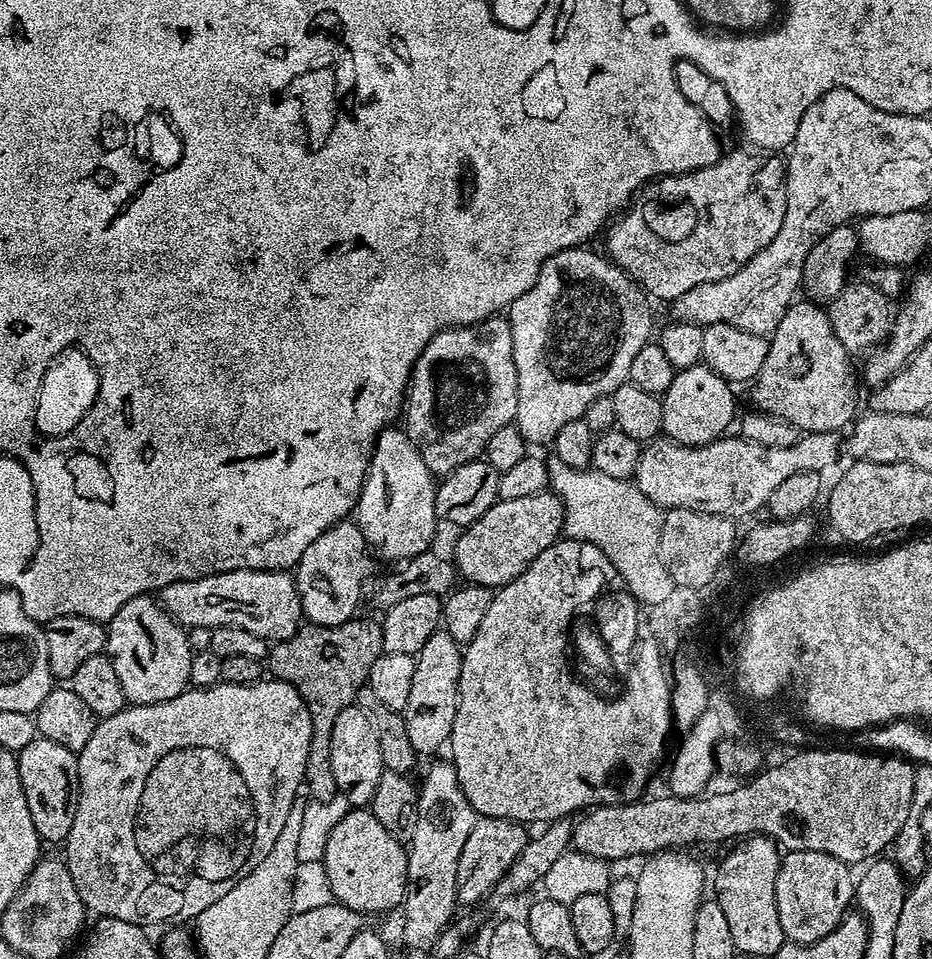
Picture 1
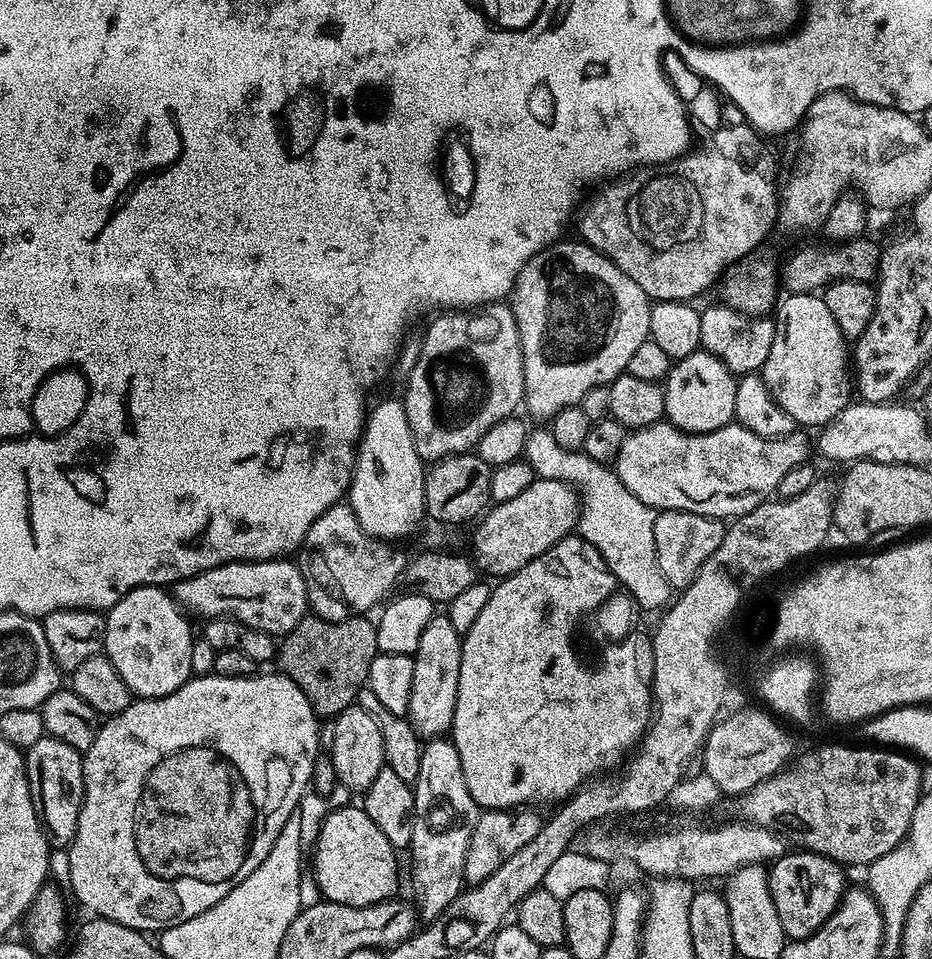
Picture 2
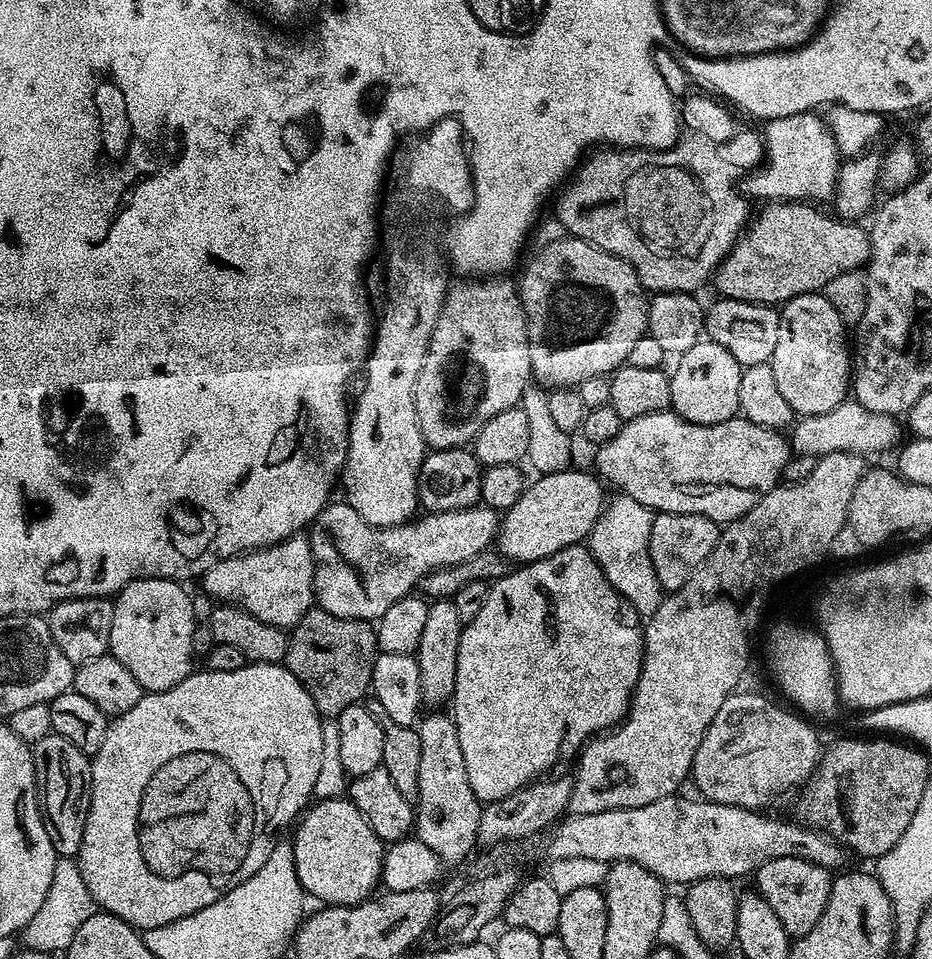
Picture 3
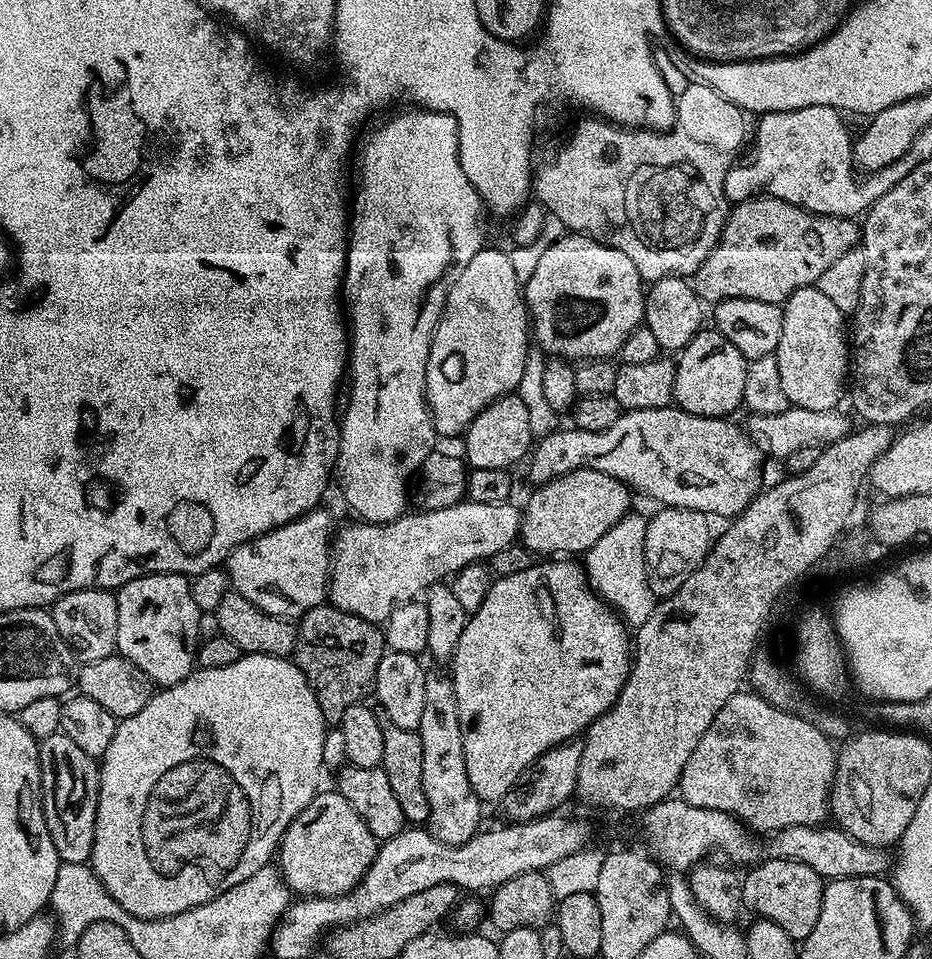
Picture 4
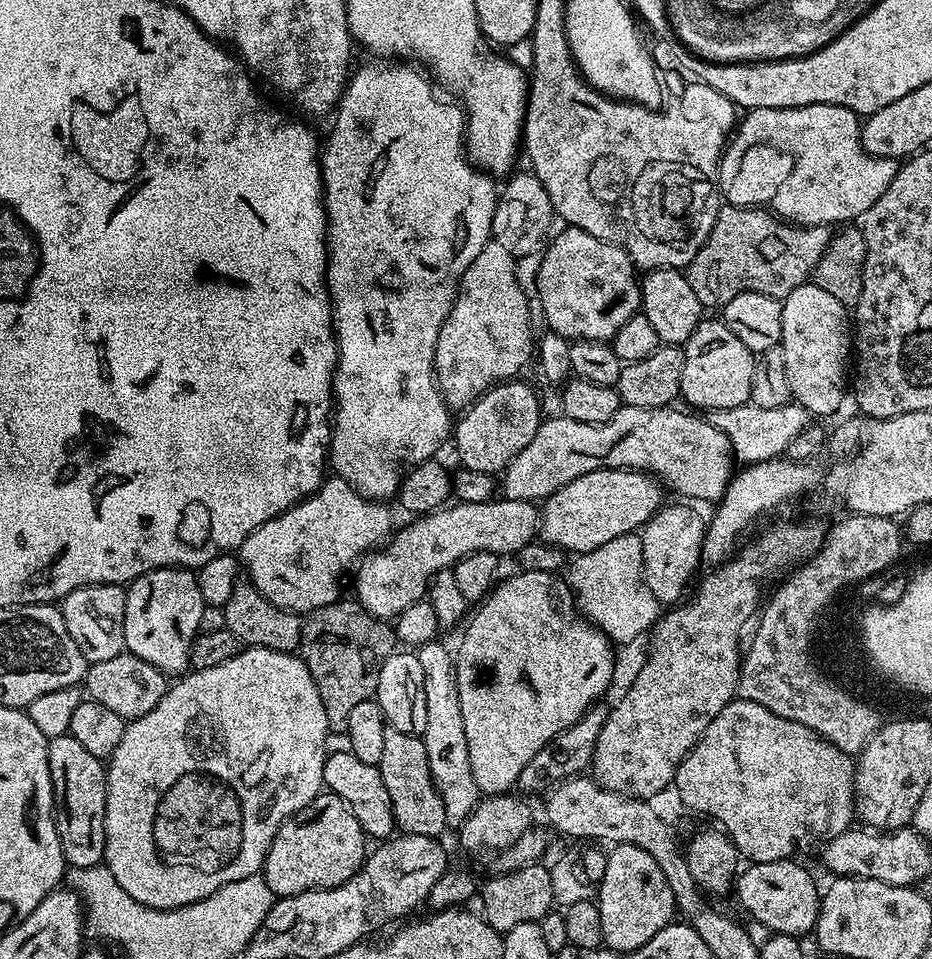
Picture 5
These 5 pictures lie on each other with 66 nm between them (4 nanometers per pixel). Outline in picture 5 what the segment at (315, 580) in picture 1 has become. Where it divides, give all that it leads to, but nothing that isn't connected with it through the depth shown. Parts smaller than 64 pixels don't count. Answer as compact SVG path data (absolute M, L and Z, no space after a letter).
M503 498L477 504L456 502L451 506L437 508L435 512L417 515L413 520L416 521L406 525L401 532L399 529L387 543L369 551L355 565L356 592L354 592L354 599L379 620L391 621L399 616L402 610L406 610L406 606L425 599L428 583L434 578L434 574L451 569L464 556L475 552L495 552L501 558L511 557L518 550L522 550L522 546L537 539L540 527L540 513L533 501L505 500Z

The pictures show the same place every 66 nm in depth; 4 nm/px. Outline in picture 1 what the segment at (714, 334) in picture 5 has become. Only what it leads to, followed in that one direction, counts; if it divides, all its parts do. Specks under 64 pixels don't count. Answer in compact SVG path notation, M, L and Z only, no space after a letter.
M703 362L679 369L674 382L670 382L670 390L662 397L663 435L686 446L702 446L721 439L738 416L736 396L732 392L735 392L733 385Z

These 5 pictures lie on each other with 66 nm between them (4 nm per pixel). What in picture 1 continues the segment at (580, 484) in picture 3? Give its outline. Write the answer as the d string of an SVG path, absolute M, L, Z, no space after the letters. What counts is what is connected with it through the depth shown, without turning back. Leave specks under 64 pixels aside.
M551 490L534 494L530 498L497 500L482 518L467 525L456 540L456 549L450 552L454 567L467 583L481 584L499 590L510 583L542 550L561 539L564 528L564 503Z

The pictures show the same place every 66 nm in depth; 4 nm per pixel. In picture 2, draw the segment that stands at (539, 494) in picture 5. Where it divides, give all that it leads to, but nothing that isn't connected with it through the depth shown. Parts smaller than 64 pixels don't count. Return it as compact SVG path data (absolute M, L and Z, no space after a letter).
M661 422L629 431L622 450L616 455L614 471L622 486L626 486L634 498L653 510L682 510L727 521L729 518L744 516L763 504L779 489L782 478L786 478L794 466L809 463L808 455L813 455L814 448L807 435L807 431L797 430L782 438L762 438L754 434L754 430L746 430L746 426L735 422L706 434L690 434L670 423Z

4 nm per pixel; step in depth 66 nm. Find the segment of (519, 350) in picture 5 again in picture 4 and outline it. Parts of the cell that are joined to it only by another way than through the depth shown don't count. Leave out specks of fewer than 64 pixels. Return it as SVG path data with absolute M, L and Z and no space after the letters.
M485 246L470 258L470 266L458 274L450 286L444 312L432 335L430 354L426 362L424 396L432 411L432 424L441 437L459 437L478 418L486 406L500 396L515 393L522 382L522 370L526 366L530 347L530 317L524 303L524 293L518 277L514 274L513 263L507 251Z

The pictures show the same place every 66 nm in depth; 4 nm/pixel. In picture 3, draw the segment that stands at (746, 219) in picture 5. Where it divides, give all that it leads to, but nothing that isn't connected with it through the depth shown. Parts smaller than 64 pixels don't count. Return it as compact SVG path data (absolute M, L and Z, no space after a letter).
M768 202L763 205L764 208L760 213L755 213L754 219L751 221L750 227L741 235L740 239L733 244L728 251L728 255L721 261L720 265L716 267L714 273L714 284L716 280L716 288L721 297L730 300L745 300L751 304L770 304L773 306L783 306L787 300L798 298L807 292L820 292L826 286L826 282L830 282L830 278L838 278L838 274L846 272L855 272L863 269L868 263L870 254L872 253L872 243L868 237L868 228L863 223L854 220L841 220L835 214L827 216L824 212L819 212L819 207L813 206L808 202Z

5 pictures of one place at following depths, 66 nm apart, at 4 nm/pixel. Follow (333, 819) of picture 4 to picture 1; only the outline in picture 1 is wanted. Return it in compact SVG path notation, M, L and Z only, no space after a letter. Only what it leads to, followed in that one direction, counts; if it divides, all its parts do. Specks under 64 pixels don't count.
M352 808L330 832L323 858L333 901L361 914L399 909L408 889L408 853L368 808Z

